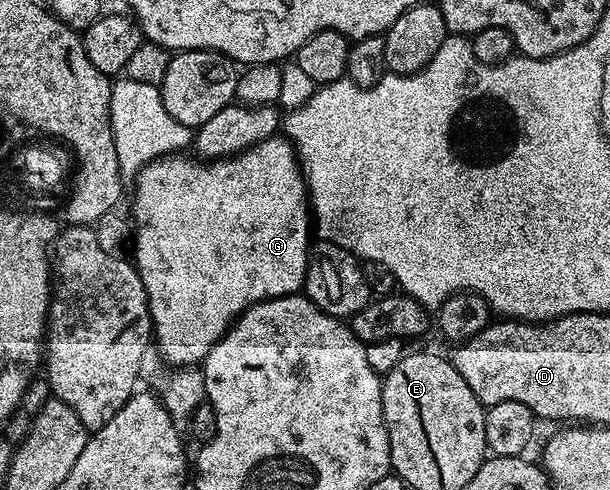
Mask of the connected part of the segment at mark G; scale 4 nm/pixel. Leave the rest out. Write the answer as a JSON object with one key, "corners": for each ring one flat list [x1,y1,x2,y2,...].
{"corners":[[288,139,260,140,258,144,246,148,244,152,238,152,236,156,208,162,197,160,188,160,185,154,162,156,160,160,151,161,135,177,137,189,133,192,133,216,131,215,132,223,135,225,135,235,131,240,131,252,133,248,131,260,140,273,141,282,145,287,155,347,169,366,200,365,204,361,205,355,229,331,233,321,241,313,246,312,251,305,261,304,265,300,274,300,280,296,300,293,302,291,301,283,305,280,305,243,309,240,309,232,311,236,311,216,307,211,307,185,297,150]]}

